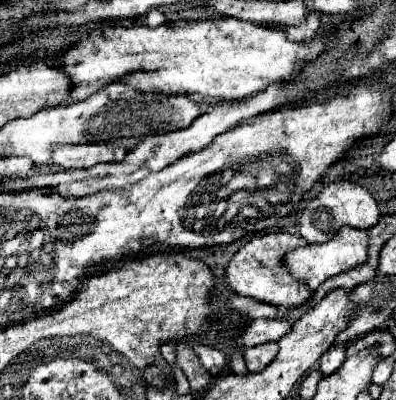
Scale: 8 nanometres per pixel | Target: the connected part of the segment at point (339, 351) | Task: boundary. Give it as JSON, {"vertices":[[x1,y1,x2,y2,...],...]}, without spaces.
{"vertices":[[337,345,327,349,327,353,323,353,323,357,319,359,319,371,323,373,323,377,331,375,335,369,339,369,339,365,345,361,345,347,347,345]]}

